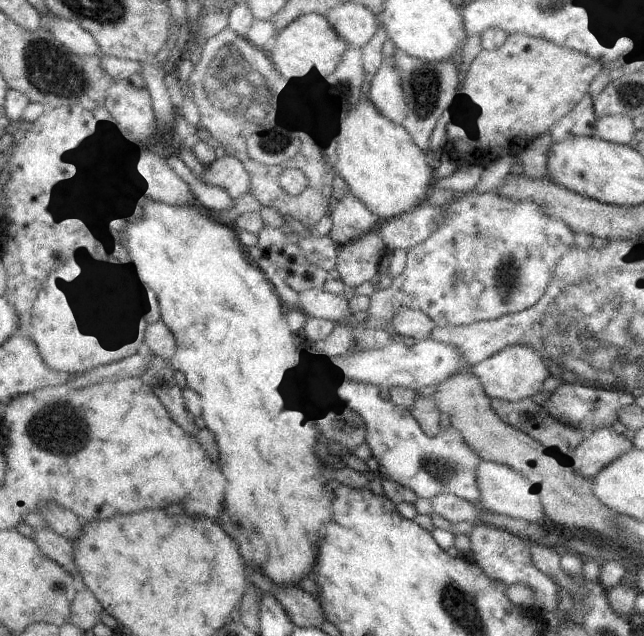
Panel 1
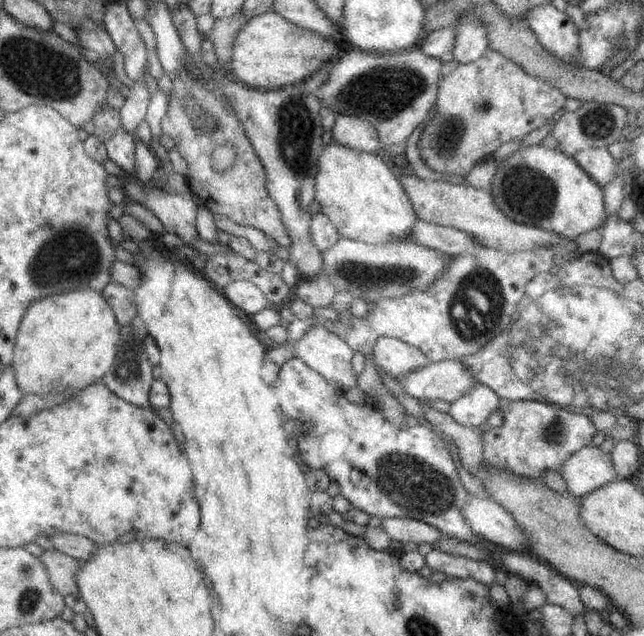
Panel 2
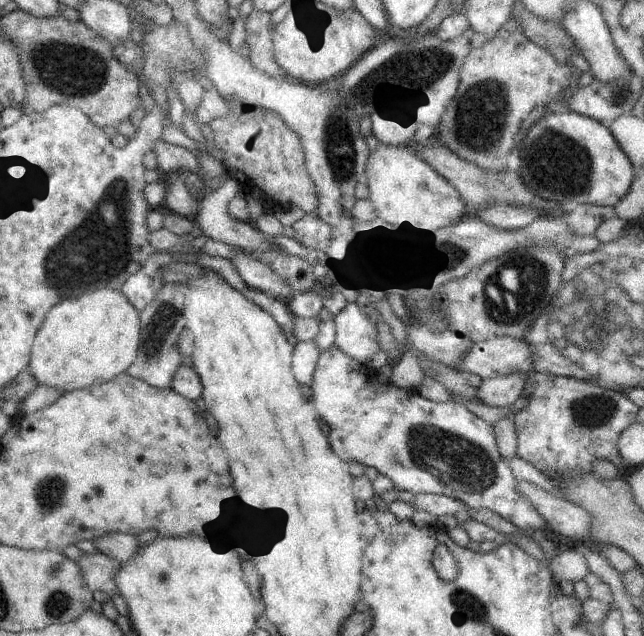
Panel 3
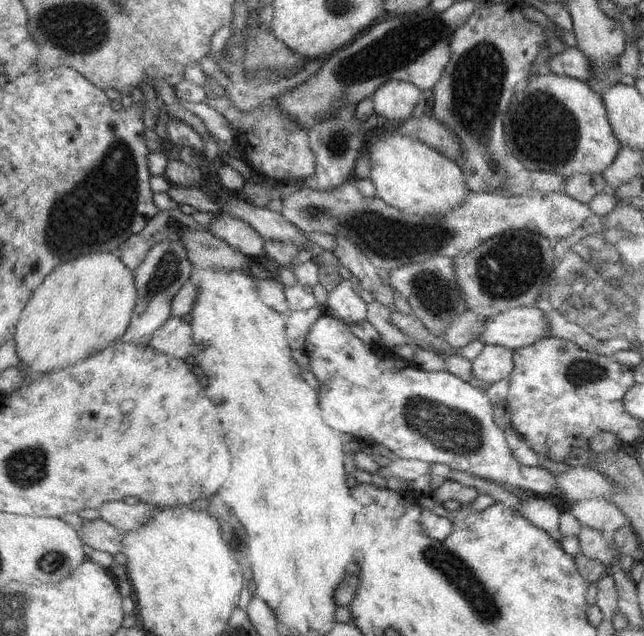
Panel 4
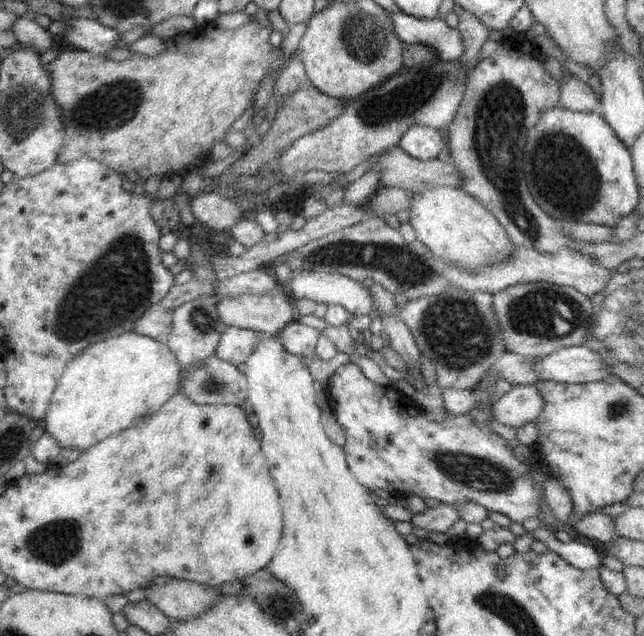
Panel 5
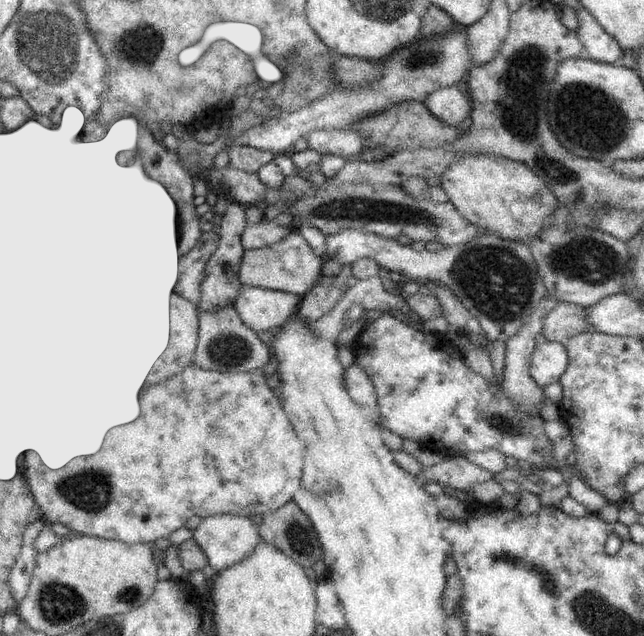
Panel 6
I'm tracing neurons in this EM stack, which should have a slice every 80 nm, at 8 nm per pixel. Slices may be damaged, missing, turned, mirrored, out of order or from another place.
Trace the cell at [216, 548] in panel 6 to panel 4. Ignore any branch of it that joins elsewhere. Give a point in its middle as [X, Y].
[124, 517]

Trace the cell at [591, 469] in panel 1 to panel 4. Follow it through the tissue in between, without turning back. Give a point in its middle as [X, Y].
[641, 401]

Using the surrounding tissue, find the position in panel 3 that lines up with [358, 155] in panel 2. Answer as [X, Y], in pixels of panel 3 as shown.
[393, 140]

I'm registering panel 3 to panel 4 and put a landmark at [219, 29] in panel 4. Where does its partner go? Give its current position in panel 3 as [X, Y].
[222, 55]

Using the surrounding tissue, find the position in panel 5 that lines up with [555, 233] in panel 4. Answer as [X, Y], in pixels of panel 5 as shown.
[583, 282]

